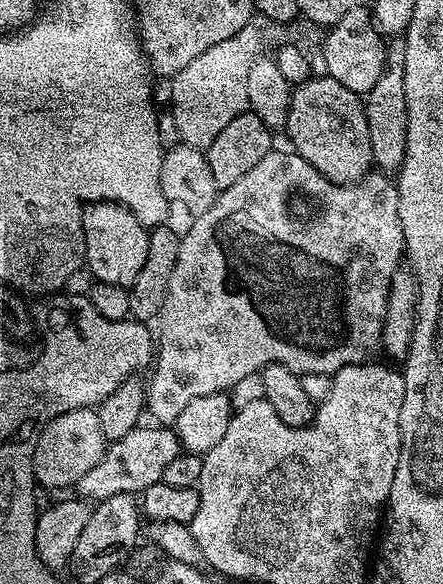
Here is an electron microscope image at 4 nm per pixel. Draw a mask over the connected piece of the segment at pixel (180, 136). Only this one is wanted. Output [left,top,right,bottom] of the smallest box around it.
[157,27,259,151]

